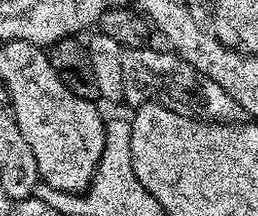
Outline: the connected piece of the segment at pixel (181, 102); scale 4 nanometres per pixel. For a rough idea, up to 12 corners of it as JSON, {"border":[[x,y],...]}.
{"border":[[125,48],[123,100],[208,122],[241,109],[176,52]]}

